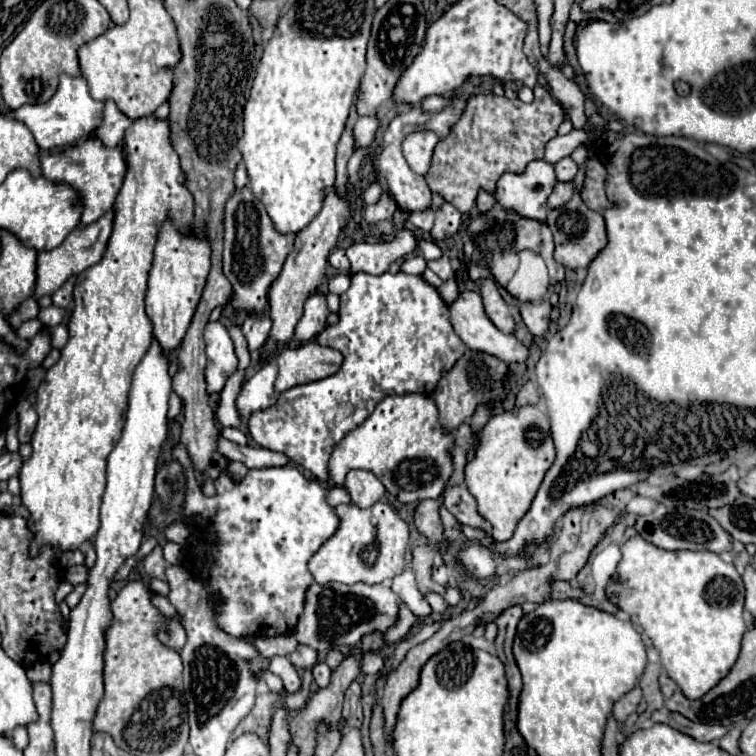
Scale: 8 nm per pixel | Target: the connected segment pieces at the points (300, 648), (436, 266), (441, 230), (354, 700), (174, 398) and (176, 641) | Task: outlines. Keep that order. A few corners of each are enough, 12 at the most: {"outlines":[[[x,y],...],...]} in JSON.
{"outlines":[[[297,645],[289,659],[297,669],[311,669],[319,653]],[[447,253],[439,261],[431,261],[429,269],[443,281],[453,277]],[[451,203],[435,211],[431,239],[451,239],[461,227],[461,213]],[[353,681],[345,691],[343,717],[361,727],[361,685]],[[171,391],[168,418],[175,418],[183,409],[181,397]],[[167,619],[167,633],[159,639],[173,649],[185,645],[185,631],[179,623]]]}

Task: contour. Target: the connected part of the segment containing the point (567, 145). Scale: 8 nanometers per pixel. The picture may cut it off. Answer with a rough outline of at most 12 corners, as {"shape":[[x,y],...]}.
{"shape":[[573,129],[545,145],[545,161],[555,165],[583,145],[593,131]]}

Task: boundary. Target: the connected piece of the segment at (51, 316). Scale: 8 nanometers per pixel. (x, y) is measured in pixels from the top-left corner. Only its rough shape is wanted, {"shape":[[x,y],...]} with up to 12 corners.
{"shape":[[55,305],[39,311],[47,327],[63,323],[67,309]]}

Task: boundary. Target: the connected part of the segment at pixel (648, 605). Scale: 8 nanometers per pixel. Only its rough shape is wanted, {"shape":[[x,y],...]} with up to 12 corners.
{"shape":[[635,535],[607,599],[701,699],[733,667],[745,587],[711,551]]}

